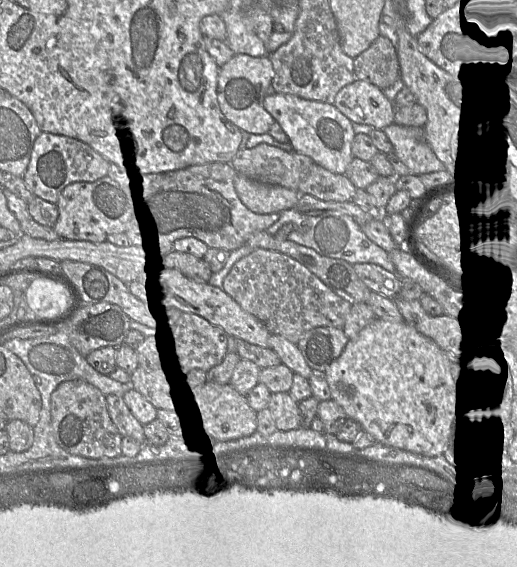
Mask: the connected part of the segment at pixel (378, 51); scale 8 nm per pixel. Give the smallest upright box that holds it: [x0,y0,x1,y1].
[353,35,400,90]

